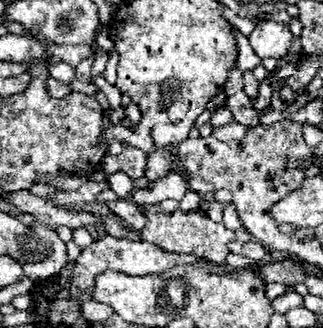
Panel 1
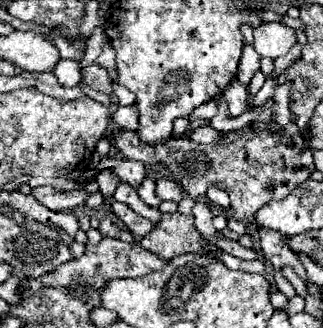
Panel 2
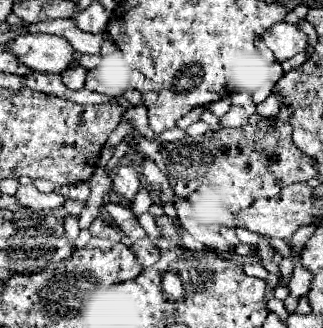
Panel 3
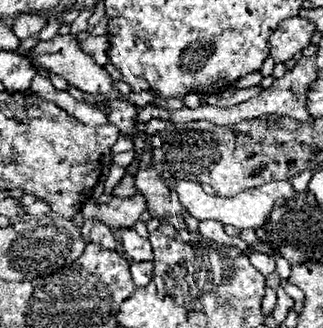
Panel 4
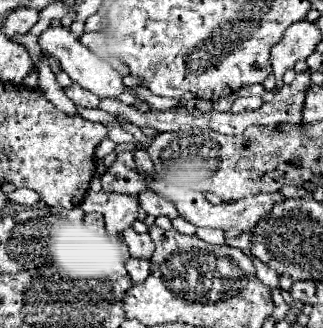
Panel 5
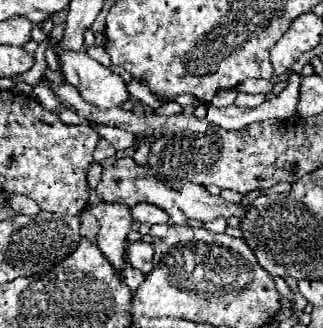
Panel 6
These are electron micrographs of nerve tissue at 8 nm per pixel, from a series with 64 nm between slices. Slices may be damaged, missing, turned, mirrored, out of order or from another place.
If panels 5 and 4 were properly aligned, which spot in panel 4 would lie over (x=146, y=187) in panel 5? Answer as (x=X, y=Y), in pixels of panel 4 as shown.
(x=148, y=195)

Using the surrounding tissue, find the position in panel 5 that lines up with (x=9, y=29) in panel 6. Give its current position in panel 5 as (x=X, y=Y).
(x=10, y=23)

